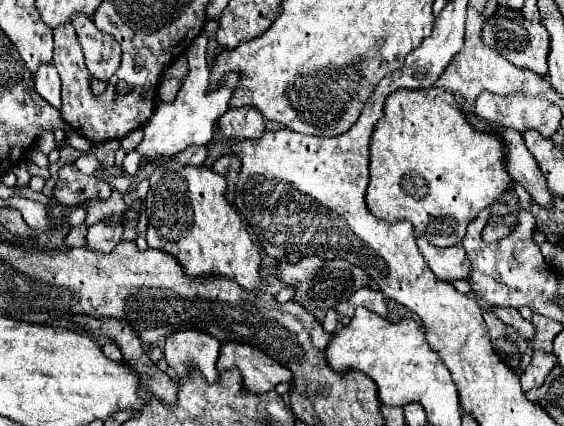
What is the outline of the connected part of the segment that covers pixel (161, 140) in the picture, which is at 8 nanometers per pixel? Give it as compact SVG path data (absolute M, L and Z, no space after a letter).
M200 33L193 43L187 48L185 55L189 65L189 75L183 79L183 87L173 103L159 103L153 117L143 127L143 141L135 147L135 151L129 151L123 159L123 171L129 177L137 177L141 169L141 161L157 163L159 157L171 157L181 151L185 151L191 145L207 145L213 139L213 131L217 127L217 119L229 109L231 93L237 85L239 75L229 73L223 79L223 85L215 93L205 93L209 85L209 65L207 65L208 37Z

